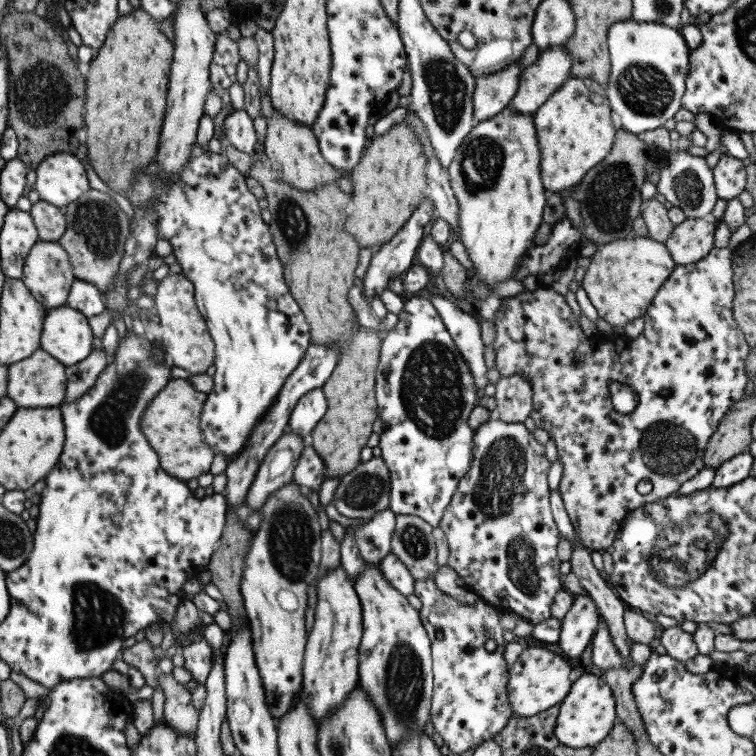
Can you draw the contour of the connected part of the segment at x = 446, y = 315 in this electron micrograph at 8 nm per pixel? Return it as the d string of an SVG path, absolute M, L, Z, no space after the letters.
M430 295L429 302L442 318L442 322L451 334L455 346L464 361L468 363L477 388L484 389L489 381L486 378L488 370L486 363L484 363L486 346L481 338L480 323L476 321L476 318L466 314L456 304L442 296Z

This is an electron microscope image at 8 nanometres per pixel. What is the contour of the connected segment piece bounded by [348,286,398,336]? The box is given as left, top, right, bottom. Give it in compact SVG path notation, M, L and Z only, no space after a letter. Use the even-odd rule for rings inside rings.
M354 286L348 292L348 300L350 305L354 308L357 316L357 323L360 327L378 331L384 336L389 330L392 330L398 324L398 316L388 312L384 320L380 320L372 311L371 305L362 297L361 289Z

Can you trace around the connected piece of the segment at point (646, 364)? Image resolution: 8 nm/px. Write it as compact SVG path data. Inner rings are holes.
M728 247L712 248L708 254L700 260L692 264L676 265L672 271L672 275L662 284L658 290L656 297L651 300L650 307L644 314L644 330L636 339L629 338L624 335L615 334L613 337L601 338L601 344L592 344L588 340L588 336L584 336L578 319L572 313L572 310L566 302L566 298L555 292L553 289L541 286L534 292L522 292L511 298L502 298L501 306L496 312L494 324L496 328L496 339L493 346L496 352L495 368L500 372L502 377L520 375L529 380L533 390L533 408L530 417L534 420L536 428L548 431L550 438L553 438L557 446L557 458L563 466L563 475L557 488L561 494L567 515L574 525L575 532L583 545L591 552L608 549L614 544L614 537L620 528L622 519L637 508L643 507L645 504L676 495L679 488L696 476L704 467L704 455L710 437L718 429L720 421L730 411L731 406L737 403L745 395L746 388L746 358L750 353L750 348L746 343L744 333L737 326L733 318L733 268L732 253ZM611 382L621 382L627 384L635 390L637 396L637 408L630 414L620 414L614 410L611 399L609 384ZM640 480L650 480L653 487L650 493L640 494L636 489Z

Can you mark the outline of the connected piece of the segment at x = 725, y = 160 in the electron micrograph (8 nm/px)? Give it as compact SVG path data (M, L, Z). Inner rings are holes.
M730 154L721 155L713 168L717 196L726 201L737 198L744 192L747 178L746 161Z

